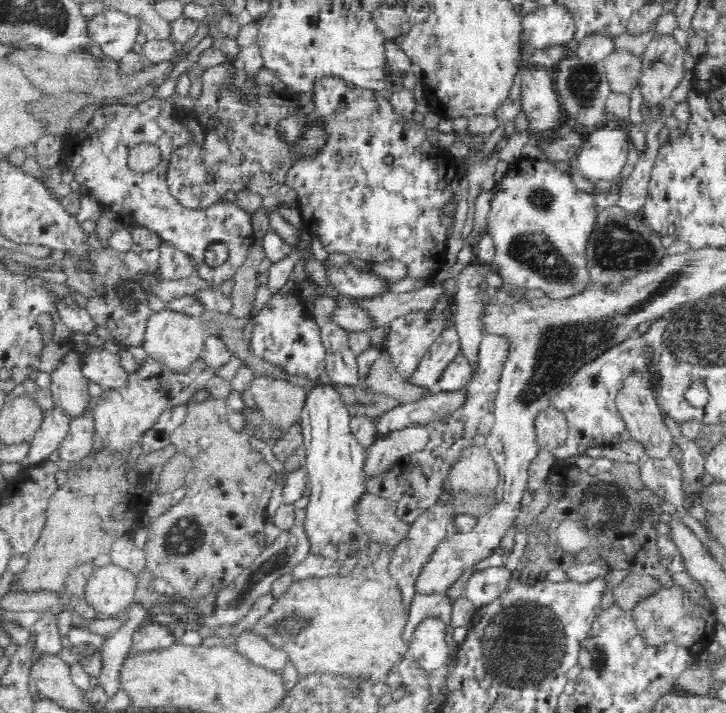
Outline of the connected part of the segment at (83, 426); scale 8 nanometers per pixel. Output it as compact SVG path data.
M87 411L70 422L69 434L58 450L62 459L80 462L93 454L95 417L93 411Z

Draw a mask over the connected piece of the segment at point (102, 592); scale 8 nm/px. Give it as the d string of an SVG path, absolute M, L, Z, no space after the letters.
M114 563L96 566L84 589L84 602L96 612L96 618L122 615L130 606L136 589L136 577Z

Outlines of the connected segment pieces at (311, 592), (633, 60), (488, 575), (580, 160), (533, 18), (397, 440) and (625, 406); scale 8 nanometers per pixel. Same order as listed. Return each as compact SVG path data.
M368 542L360 552L354 570L346 576L337 574L294 581L292 588L273 604L271 610L254 625L254 629L288 653L300 679L312 674L332 673L338 677L348 676L354 681L370 680L372 684L380 682L410 653L410 642L404 638L410 605L404 603L400 581L390 571L392 561L388 552L388 547Z
M615 49L603 64L611 92L630 97L638 88L638 78L641 78L641 58L630 52Z
M505 567L487 568L470 576L465 595L477 608L498 598L510 582L511 572Z
M614 125L588 130L588 138L575 154L571 164L591 183L618 178L628 162L629 134Z
M545 5L521 17L522 38L528 51L565 46L573 38L571 14L557 5Z
M408 424L400 430L392 430L379 436L376 445L368 451L365 470L367 474L378 474L390 470L392 464L402 458L421 452L430 442L434 430L432 424Z
M632 374L626 382L622 392L616 398L616 408L626 424L632 440L642 444L644 448L644 459L664 459L672 453L673 443L676 442L675 434L666 422L665 417L660 413L657 401L653 392L647 387L643 376Z

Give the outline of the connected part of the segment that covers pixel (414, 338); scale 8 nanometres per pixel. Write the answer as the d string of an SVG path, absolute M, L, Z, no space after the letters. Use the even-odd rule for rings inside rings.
M417 311L399 316L389 323L390 332L382 348L392 351L394 365L398 365L404 380L418 366L432 343L446 328L446 322L445 313L428 322L426 312Z

